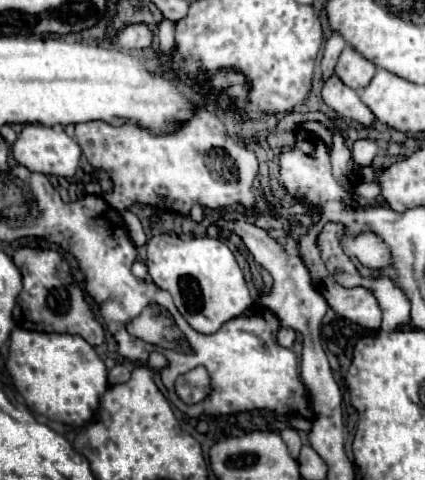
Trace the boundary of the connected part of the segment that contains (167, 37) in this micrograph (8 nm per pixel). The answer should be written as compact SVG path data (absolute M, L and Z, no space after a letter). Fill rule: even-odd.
M161 20L161 24L159 24L159 48L161 48L161 54L163 54L165 64L171 62L173 30L175 30L175 24L173 24L173 22L169 22L169 20Z

